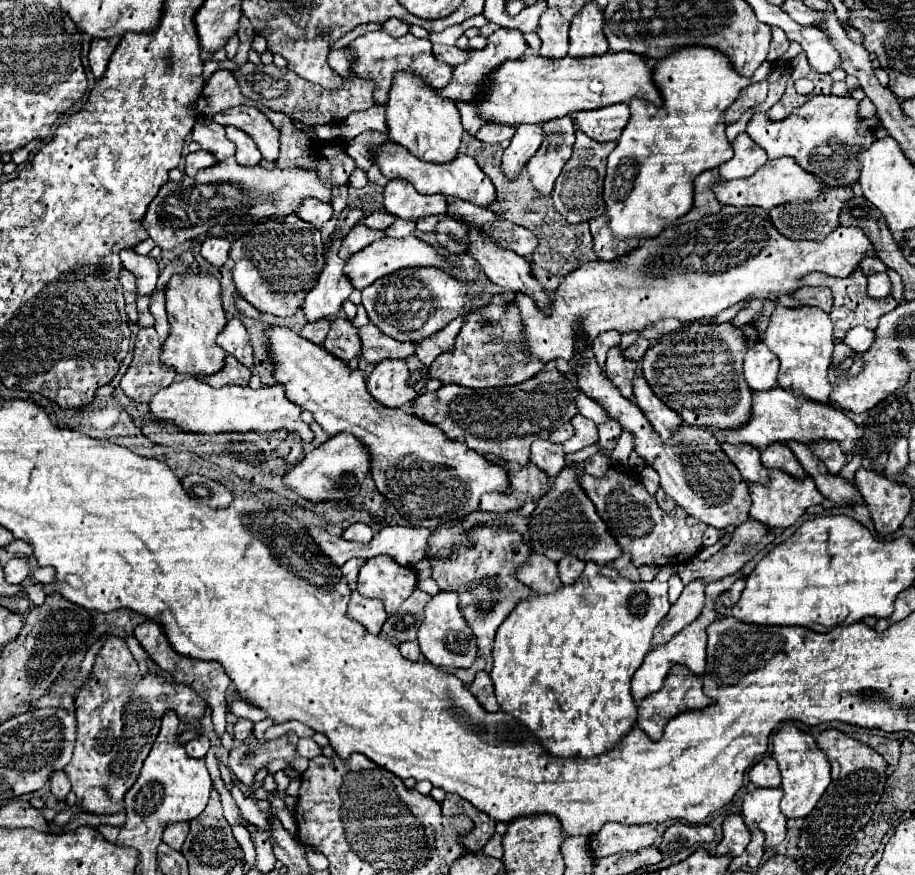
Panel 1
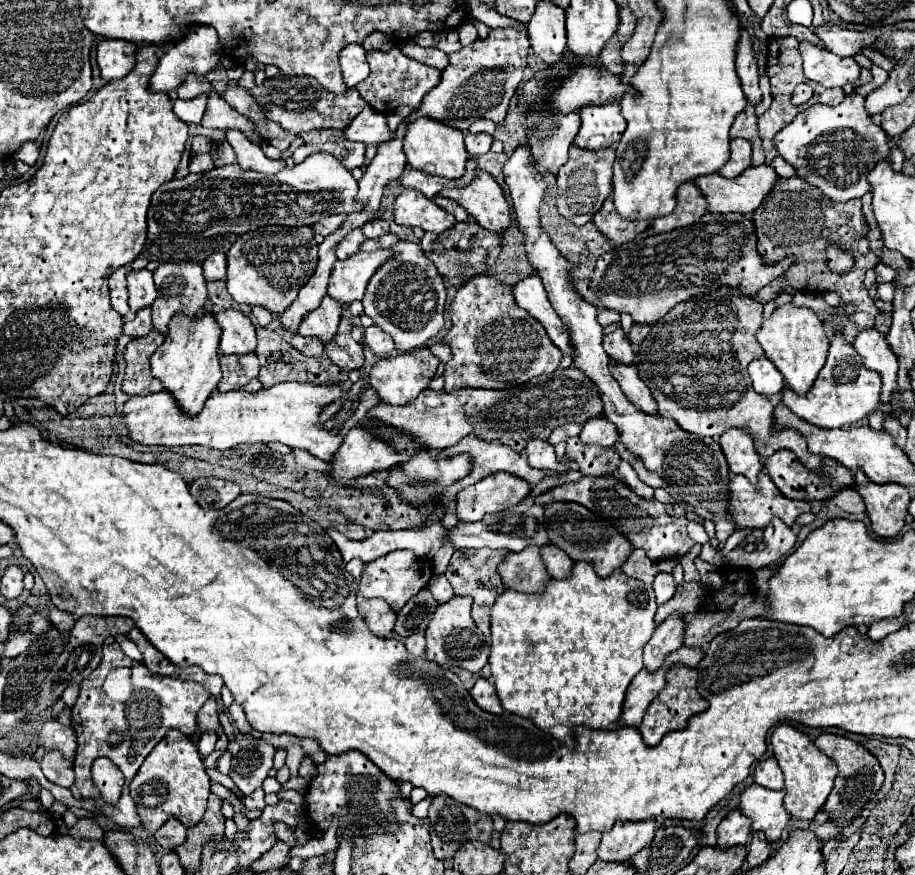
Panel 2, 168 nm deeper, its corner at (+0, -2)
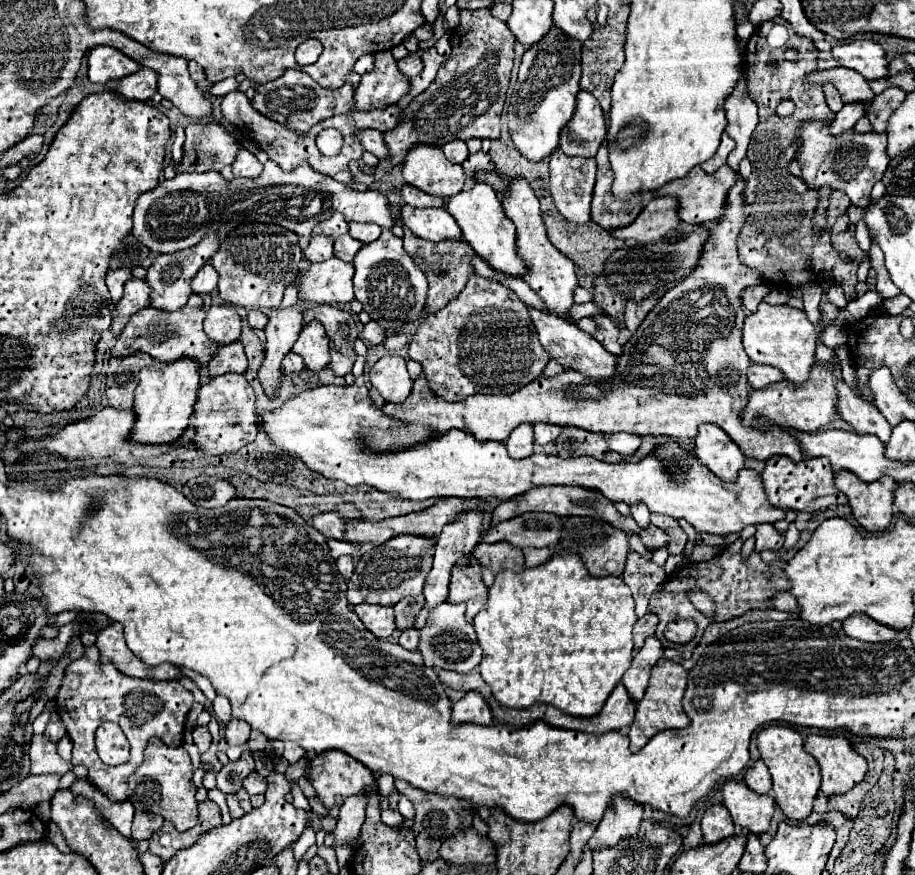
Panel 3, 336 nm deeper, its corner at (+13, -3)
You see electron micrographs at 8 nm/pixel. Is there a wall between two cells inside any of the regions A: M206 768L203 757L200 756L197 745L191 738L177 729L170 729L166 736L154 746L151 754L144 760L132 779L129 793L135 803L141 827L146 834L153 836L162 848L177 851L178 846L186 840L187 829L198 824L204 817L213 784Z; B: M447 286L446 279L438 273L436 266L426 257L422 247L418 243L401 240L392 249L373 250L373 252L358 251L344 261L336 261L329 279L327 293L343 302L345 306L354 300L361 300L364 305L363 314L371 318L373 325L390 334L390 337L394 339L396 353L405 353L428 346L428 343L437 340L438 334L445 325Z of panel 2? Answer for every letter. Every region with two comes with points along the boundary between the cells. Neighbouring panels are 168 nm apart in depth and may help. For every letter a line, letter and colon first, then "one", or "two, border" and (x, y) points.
A: two, border (186, 829), (176, 818), (170, 817), (153, 835)
B: two, border (391, 249), (393, 252), (392, 257), (369, 280), (361, 299)

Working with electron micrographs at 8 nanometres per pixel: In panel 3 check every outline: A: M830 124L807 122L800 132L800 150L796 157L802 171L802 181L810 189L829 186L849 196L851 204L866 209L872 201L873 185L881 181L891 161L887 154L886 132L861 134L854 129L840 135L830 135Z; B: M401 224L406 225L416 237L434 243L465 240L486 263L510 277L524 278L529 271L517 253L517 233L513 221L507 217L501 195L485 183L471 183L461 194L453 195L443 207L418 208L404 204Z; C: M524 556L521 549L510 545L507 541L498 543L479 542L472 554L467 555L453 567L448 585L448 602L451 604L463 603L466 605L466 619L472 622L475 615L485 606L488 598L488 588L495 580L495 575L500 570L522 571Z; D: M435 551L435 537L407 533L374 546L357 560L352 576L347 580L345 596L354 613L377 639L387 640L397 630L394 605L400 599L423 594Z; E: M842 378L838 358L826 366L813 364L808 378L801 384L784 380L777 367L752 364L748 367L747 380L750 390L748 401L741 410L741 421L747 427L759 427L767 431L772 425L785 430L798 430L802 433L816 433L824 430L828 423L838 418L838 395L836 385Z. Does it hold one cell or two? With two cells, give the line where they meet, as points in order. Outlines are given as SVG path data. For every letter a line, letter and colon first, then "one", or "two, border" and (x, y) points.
A: one
B: two, border (445, 205), (459, 227), (463, 239)
C: two, border (472, 554), (480, 567), (481, 581), (487, 588)
D: two, border (352, 606), (360, 602), (393, 606)
E: two, border (783, 380), (773, 382), (762, 388), (752, 389)

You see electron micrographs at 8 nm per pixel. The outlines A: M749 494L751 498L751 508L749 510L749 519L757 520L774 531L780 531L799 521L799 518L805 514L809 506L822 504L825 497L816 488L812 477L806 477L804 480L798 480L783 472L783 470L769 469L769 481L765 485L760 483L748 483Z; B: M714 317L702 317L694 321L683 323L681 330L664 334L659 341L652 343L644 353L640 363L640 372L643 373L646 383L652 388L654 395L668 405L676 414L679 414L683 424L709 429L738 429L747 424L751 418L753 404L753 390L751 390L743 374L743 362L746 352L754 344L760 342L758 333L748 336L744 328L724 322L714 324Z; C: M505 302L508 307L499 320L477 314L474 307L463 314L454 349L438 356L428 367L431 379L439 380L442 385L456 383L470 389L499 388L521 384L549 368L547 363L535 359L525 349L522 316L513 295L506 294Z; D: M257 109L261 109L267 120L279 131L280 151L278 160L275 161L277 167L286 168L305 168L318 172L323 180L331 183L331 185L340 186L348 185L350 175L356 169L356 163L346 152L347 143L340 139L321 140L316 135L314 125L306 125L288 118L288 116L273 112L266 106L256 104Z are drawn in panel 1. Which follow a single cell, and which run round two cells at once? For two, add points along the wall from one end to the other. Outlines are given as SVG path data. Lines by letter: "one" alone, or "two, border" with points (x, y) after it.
A: one
B: one
C: one
D: one

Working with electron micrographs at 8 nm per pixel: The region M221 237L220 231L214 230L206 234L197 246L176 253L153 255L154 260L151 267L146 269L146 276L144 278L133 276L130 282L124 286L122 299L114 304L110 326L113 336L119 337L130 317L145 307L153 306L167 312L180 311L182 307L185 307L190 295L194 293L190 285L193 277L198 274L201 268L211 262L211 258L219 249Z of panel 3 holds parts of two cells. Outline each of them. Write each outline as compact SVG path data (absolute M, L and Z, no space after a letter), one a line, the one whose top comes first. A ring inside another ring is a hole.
M214 230L206 234L197 246L176 253L153 255L153 263L146 269L147 274L144 277L152 290L151 306L167 312L180 311L182 307L185 307L190 295L194 293L190 285L193 277L201 268L211 262L211 258L219 249L221 237L220 231Z
M132 277L124 286L124 295L117 304L114 304L112 322L110 326L113 336L119 337L133 314L145 307L151 306L151 287L145 278Z

